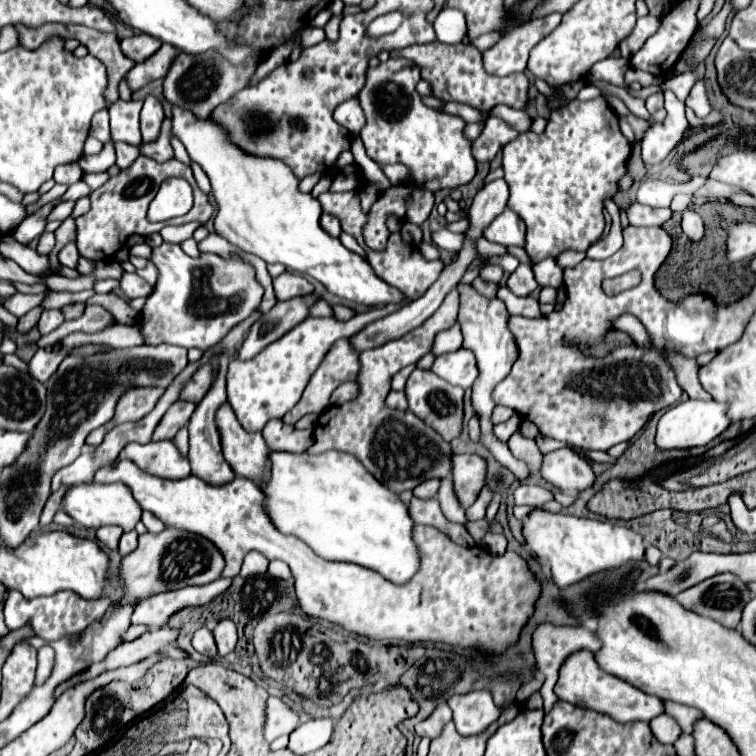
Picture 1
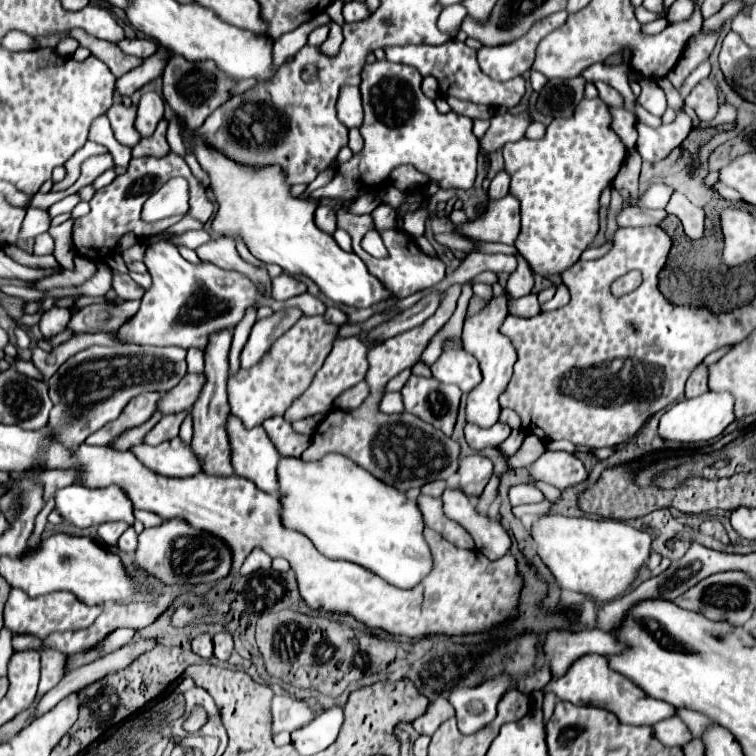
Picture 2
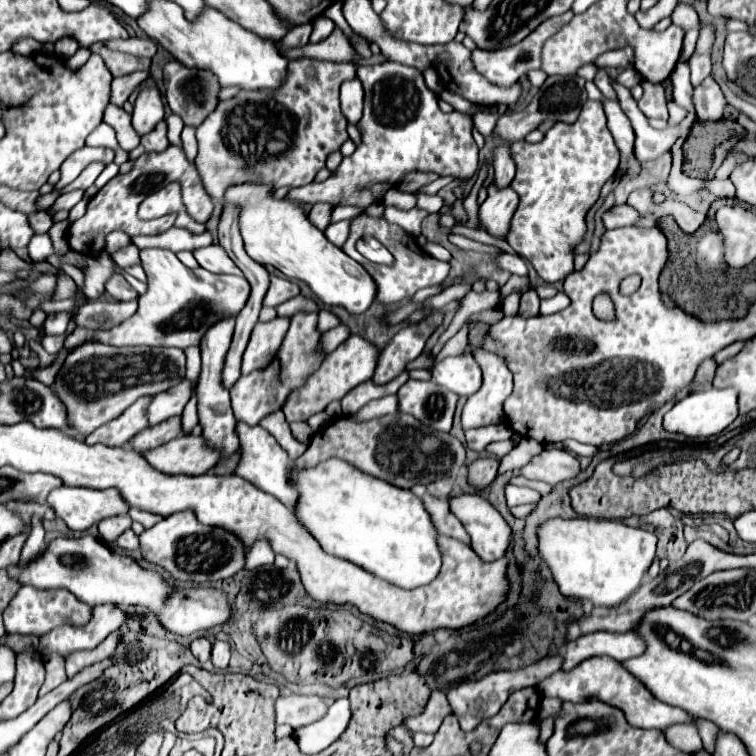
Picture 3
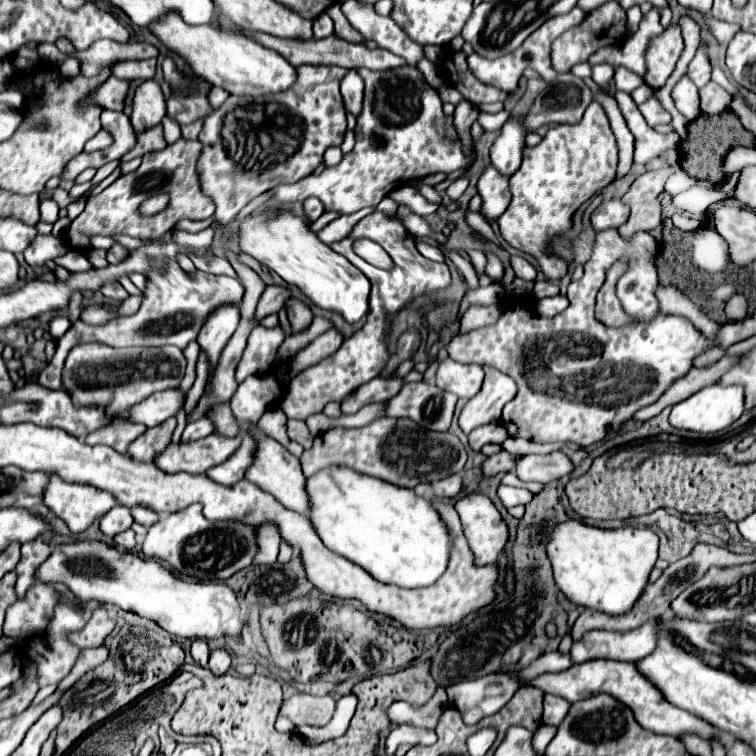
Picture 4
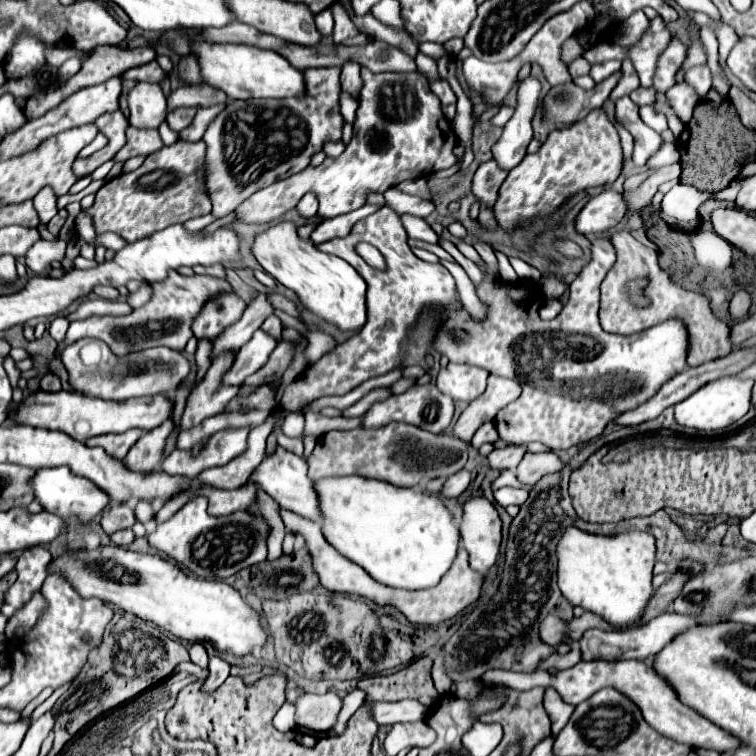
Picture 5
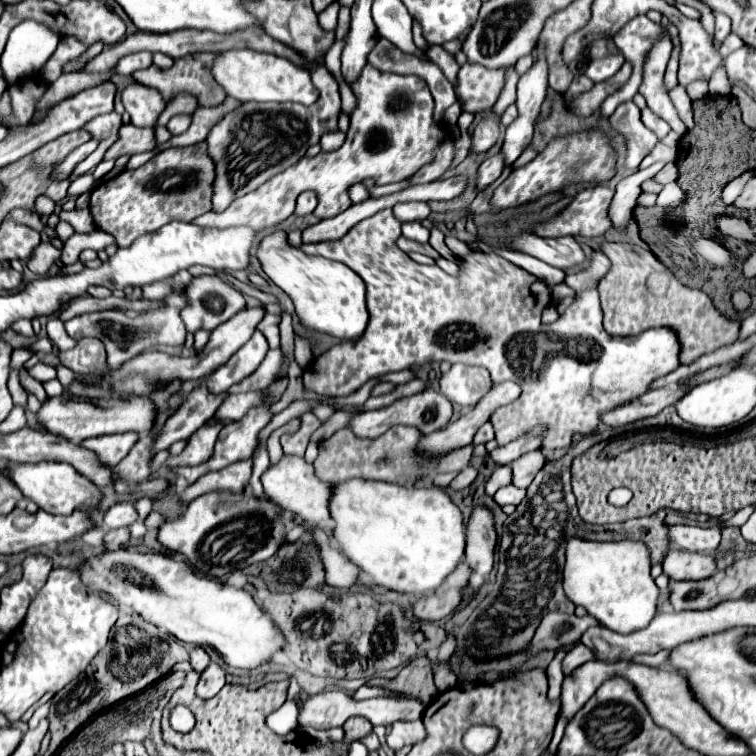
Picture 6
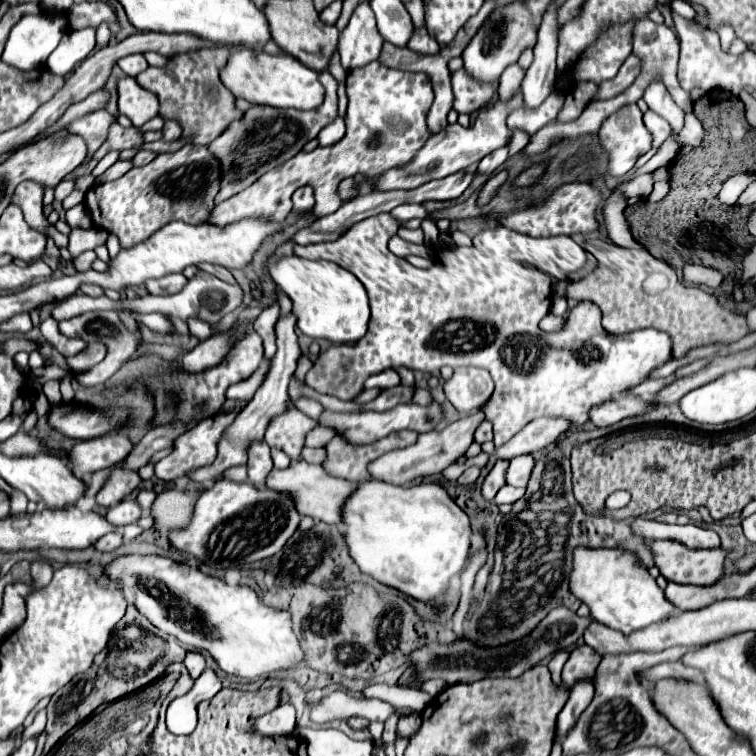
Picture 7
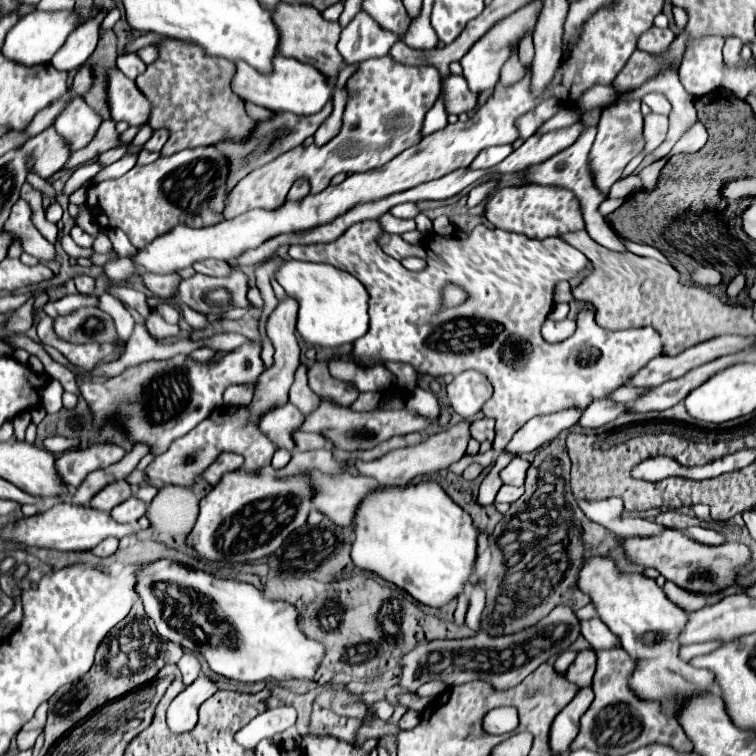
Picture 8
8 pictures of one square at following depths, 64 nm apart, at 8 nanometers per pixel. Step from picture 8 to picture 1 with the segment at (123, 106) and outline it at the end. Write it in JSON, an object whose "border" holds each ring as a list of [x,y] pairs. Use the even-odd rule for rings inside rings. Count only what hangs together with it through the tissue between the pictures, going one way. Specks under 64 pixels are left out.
{"border":[[[148,96],[144,100],[144,108],[140,114],[140,128],[142,128],[144,142],[154,142],[160,136],[162,120],[164,120],[162,104],[154,96]]]}

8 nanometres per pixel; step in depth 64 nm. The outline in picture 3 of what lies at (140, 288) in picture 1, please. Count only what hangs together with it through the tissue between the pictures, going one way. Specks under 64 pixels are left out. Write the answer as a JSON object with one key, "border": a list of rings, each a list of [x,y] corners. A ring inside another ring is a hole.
{"border":[[[112,274],[112,278],[106,284],[106,292],[114,300],[136,300],[138,298],[138,292],[124,280],[122,274]]]}

